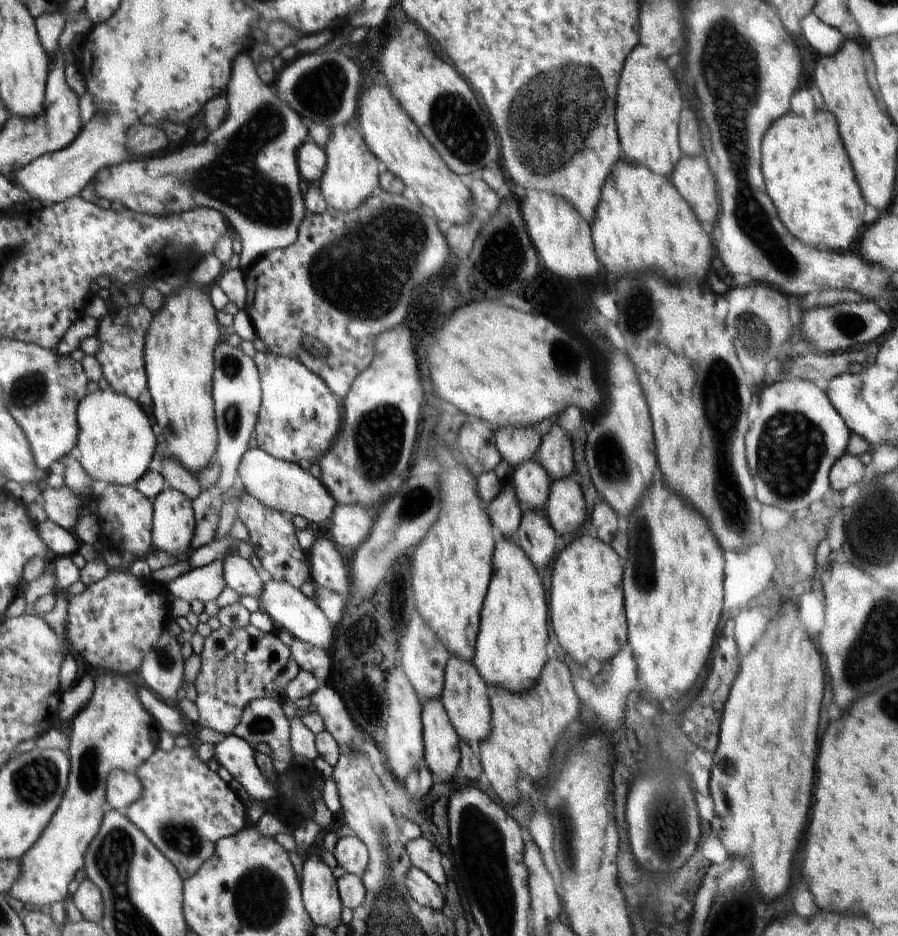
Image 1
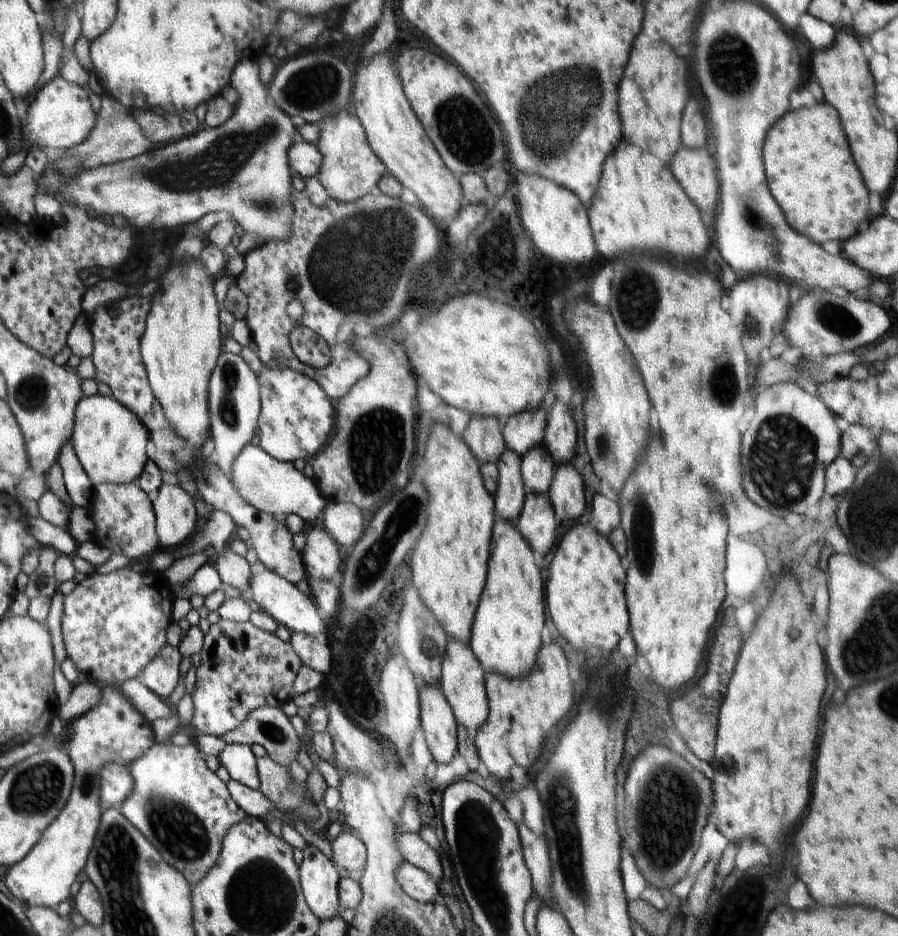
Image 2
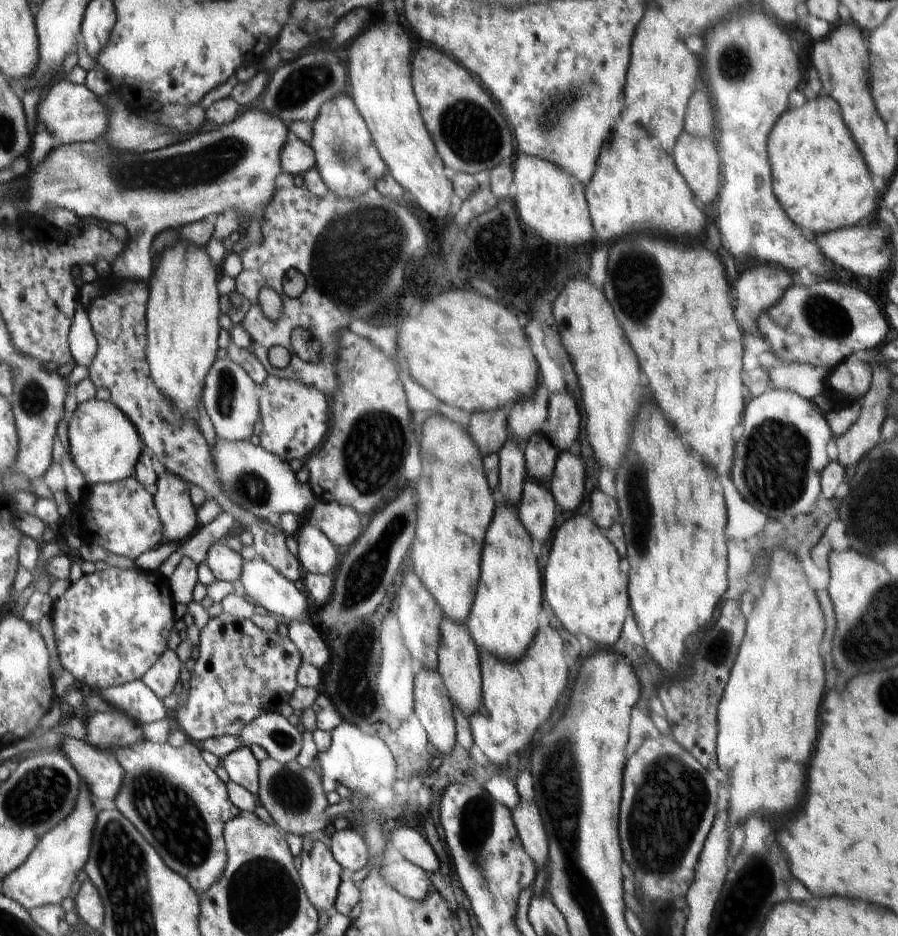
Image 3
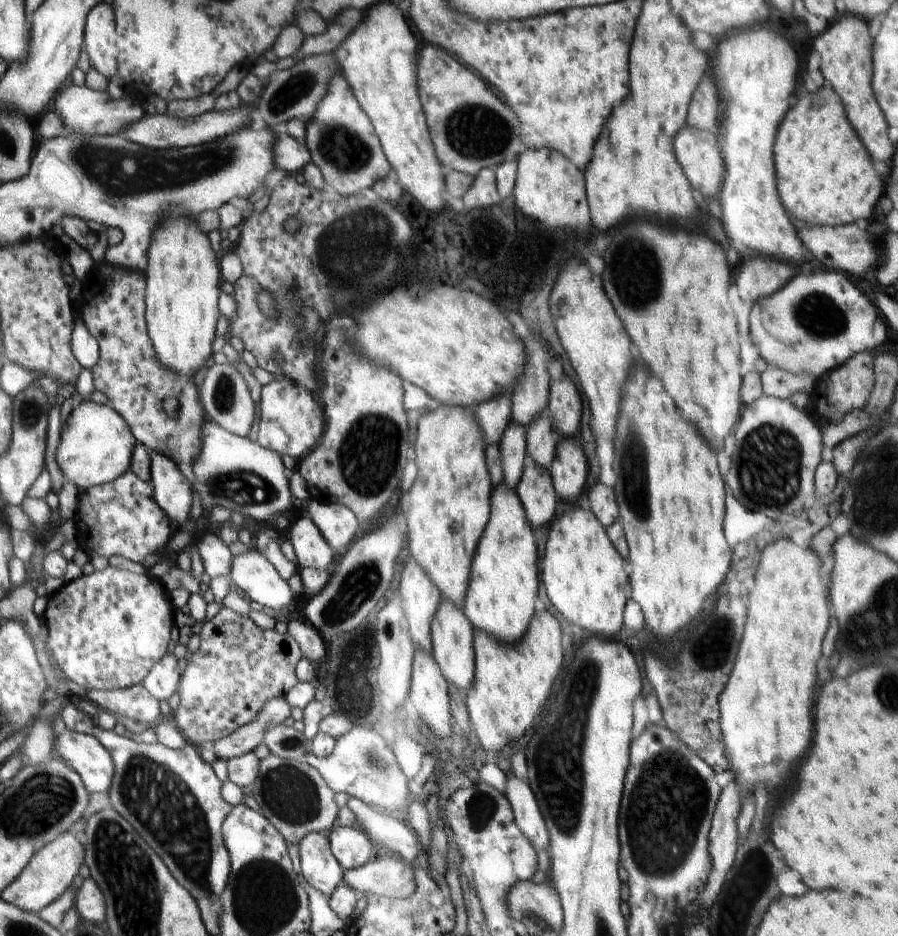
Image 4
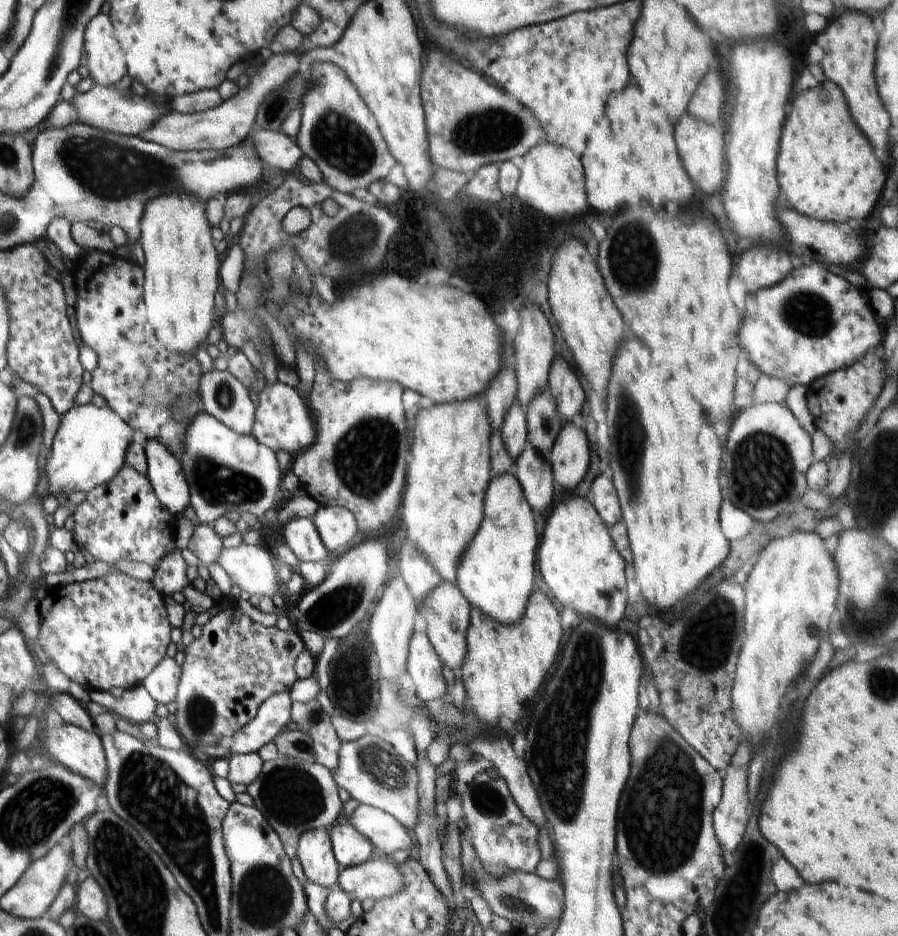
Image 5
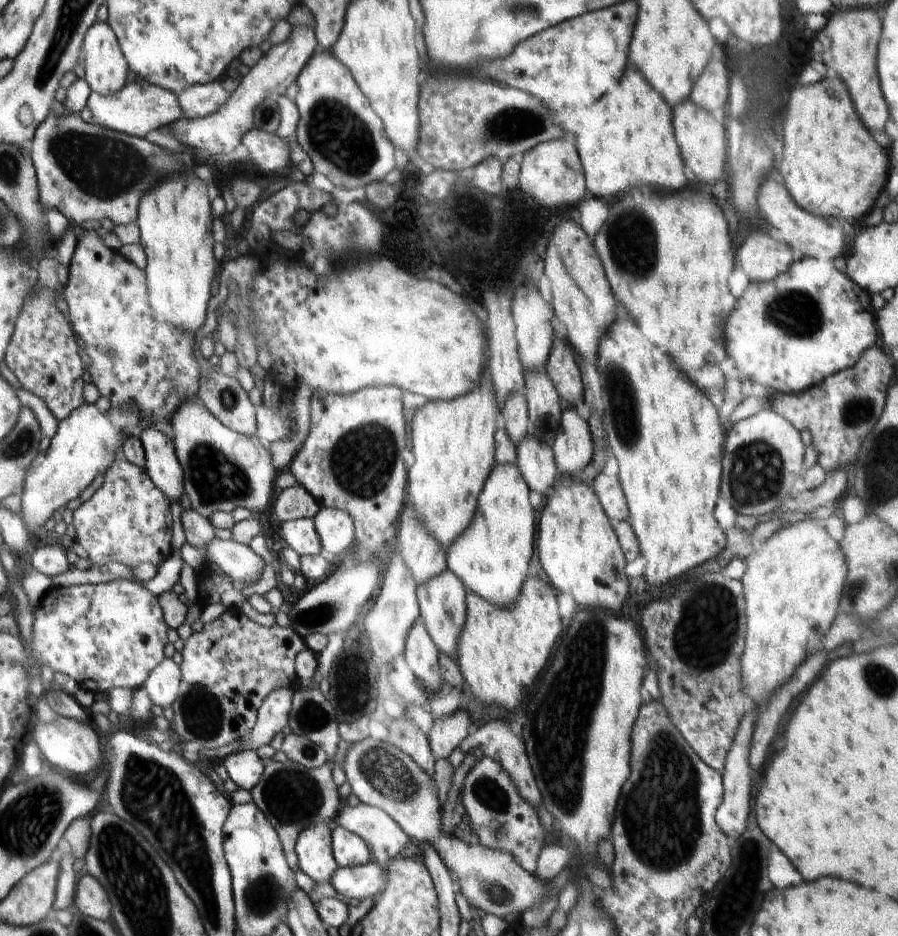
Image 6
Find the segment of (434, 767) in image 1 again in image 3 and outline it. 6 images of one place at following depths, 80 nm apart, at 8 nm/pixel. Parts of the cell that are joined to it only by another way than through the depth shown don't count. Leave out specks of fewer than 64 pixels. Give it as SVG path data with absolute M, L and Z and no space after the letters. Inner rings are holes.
M419 668L414 680L414 712L440 753L450 755L455 745L453 704L442 678L430 668Z

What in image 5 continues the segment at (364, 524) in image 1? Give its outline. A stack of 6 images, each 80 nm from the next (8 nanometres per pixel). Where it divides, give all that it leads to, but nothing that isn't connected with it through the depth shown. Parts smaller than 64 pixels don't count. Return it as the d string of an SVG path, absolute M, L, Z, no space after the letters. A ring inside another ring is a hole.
M319 505L313 521L328 552L340 555L359 538L355 516L345 508Z

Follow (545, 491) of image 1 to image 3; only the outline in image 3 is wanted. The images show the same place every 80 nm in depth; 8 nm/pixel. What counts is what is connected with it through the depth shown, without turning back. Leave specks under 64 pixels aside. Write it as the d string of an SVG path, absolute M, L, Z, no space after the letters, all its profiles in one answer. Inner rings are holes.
M541 434L532 436L524 445L523 451L527 479L548 485L560 452Z

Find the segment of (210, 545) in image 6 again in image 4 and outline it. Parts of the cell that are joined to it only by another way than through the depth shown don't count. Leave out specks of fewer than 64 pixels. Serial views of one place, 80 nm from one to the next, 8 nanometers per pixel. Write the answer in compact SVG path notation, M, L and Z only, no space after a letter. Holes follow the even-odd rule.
M254 547L232 556L229 578L259 609L266 607L278 611L293 606L294 602L299 606L303 599L294 595L288 582Z

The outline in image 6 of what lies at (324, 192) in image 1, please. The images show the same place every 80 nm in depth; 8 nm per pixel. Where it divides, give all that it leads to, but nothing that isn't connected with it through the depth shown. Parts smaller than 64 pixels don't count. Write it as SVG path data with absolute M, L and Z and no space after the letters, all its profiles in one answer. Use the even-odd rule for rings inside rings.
M318 48L295 81L298 92L294 102L300 118L296 142L290 144L290 164L305 176L320 172L340 188L353 189L384 181L386 174L396 167L394 145L350 70L332 53Z

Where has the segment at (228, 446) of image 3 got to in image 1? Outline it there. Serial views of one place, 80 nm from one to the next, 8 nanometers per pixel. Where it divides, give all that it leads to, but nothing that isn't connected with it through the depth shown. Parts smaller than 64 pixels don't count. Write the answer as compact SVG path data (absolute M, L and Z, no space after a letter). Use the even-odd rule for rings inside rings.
M260 447L248 449L244 453L238 473L238 481L243 484L244 492L261 501L266 508L274 509L288 519L302 516L310 524L320 524L324 520L329 520L335 507L335 500L320 479L315 478L308 471L303 471L296 463L270 456Z

